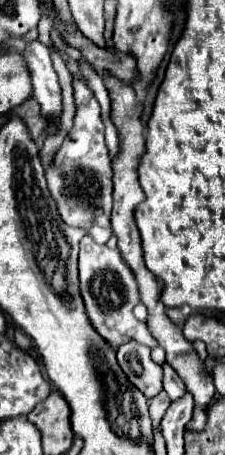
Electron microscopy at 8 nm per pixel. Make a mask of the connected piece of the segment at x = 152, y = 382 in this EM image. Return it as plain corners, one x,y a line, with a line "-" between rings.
125,342
117,350
117,362
127,378
145,394
153,398
161,388
161,366
151,360
151,350
139,342

